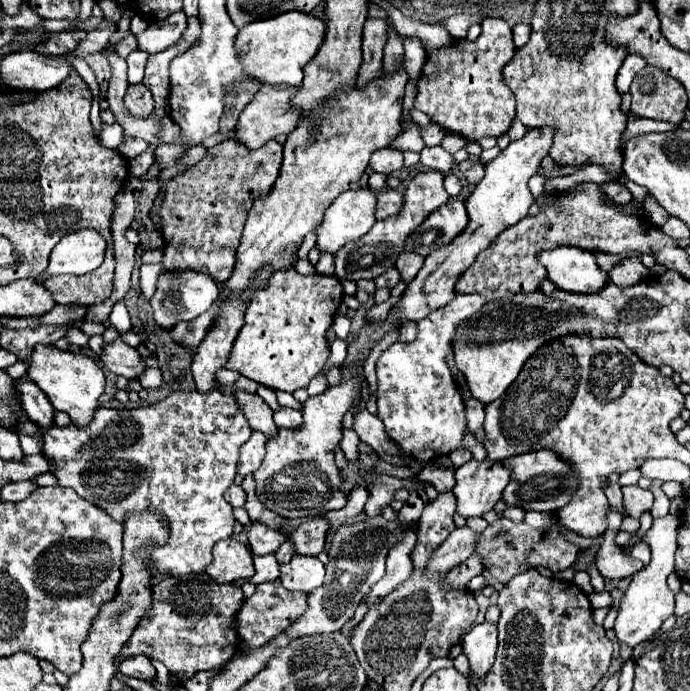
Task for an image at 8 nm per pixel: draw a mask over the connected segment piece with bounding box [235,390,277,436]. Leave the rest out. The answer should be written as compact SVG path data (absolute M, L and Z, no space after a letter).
M235 390L235 398L237 398L237 406L241 406L253 430L263 432L265 436L277 434L277 426L273 422L273 410L265 404L261 396L245 392L245 390Z

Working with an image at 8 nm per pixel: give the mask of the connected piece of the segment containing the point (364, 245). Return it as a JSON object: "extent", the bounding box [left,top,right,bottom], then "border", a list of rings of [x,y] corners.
{"extent":[335,172,449,280],"border":[[[421,172],[417,174],[405,194],[403,194],[403,208],[397,216],[391,216],[387,220],[379,220],[373,224],[373,228],[359,240],[359,242],[349,242],[349,246],[343,246],[337,254],[335,254],[335,276],[339,280],[373,280],[377,278],[377,274],[383,274],[385,270],[395,266],[397,256],[403,250],[405,238],[407,234],[411,234],[433,210],[437,210],[439,206],[443,206],[449,200],[449,194],[443,188],[443,174],[441,172]]]}

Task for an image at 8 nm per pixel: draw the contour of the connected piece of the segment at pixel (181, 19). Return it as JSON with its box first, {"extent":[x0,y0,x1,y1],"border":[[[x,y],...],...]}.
{"extent":[135,12,187,54],"border":[[[183,12],[171,14],[165,20],[151,22],[145,32],[135,36],[137,48],[145,50],[149,54],[157,54],[157,52],[173,46],[181,38],[185,28],[187,28],[187,16]]]}

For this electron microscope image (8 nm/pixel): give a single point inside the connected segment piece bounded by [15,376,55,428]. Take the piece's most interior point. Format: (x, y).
(36, 406)

